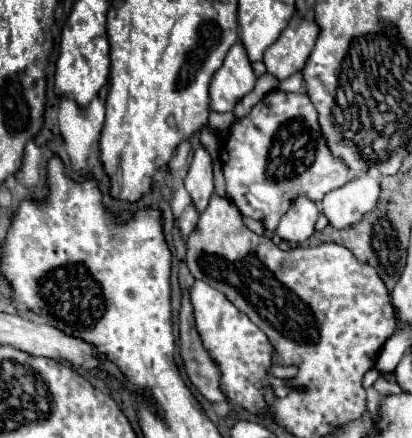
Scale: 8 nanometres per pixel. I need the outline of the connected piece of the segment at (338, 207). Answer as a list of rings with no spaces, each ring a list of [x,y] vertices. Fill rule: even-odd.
[[[359,175],[323,197],[323,213],[333,227],[343,229],[373,211],[377,199],[379,183],[369,175]]]

